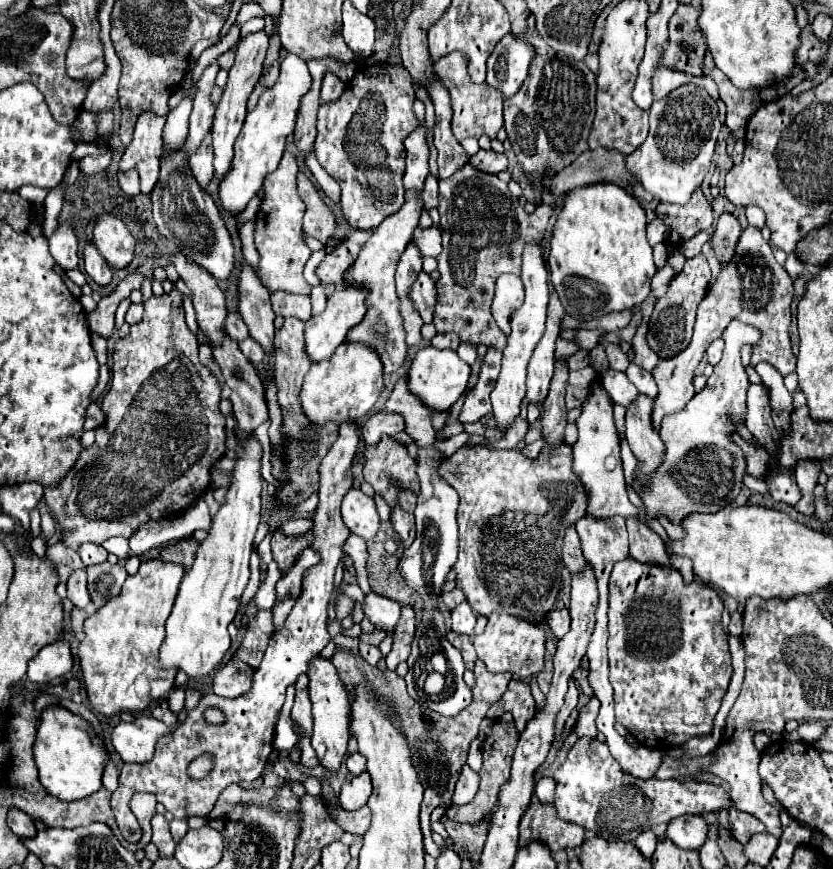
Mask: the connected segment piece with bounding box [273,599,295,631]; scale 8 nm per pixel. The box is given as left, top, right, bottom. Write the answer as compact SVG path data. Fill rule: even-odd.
M285 599L283 603L277 603L273 607L273 625L275 625L275 631L279 631L281 623L285 623L285 619L287 619L293 603L295 603L295 599Z

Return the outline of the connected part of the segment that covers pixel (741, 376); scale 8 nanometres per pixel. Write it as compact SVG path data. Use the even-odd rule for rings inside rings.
M739 319L729 321L723 331L725 351L721 361L715 365L707 385L697 393L683 411L667 415L661 423L661 441L665 443L665 461L657 467L657 475L649 479L649 487L641 491L633 479L631 487L643 501L643 519L655 521L667 517L679 525L689 513L717 513L727 507L743 487L745 459L741 449L731 441L731 433L737 423L745 421L745 393L749 379L741 365L741 347L757 343L761 331L757 327L741 323Z

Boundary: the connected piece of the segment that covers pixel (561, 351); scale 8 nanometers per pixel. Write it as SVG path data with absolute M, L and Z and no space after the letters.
M558 337L555 343L555 359L567 359L579 350L579 346L573 340Z

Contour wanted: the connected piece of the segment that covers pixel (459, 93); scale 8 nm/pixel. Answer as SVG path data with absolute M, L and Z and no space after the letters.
M453 51L445 57L441 57L435 63L437 75L443 79L445 87L451 93L451 105L453 105L453 135L457 141L463 141L465 137L481 137L489 135L491 139L497 135L497 131L503 127L503 95L495 87L489 87L487 83L473 83L469 79L469 59L461 55L461 51Z

